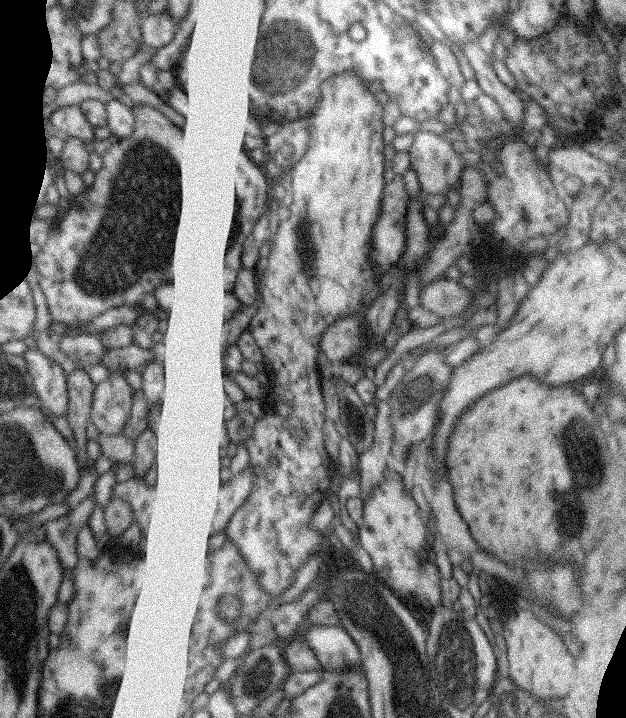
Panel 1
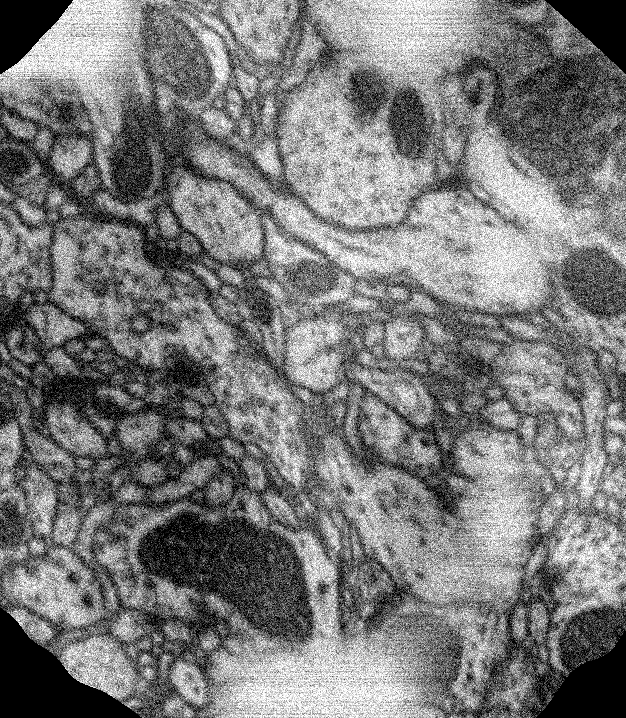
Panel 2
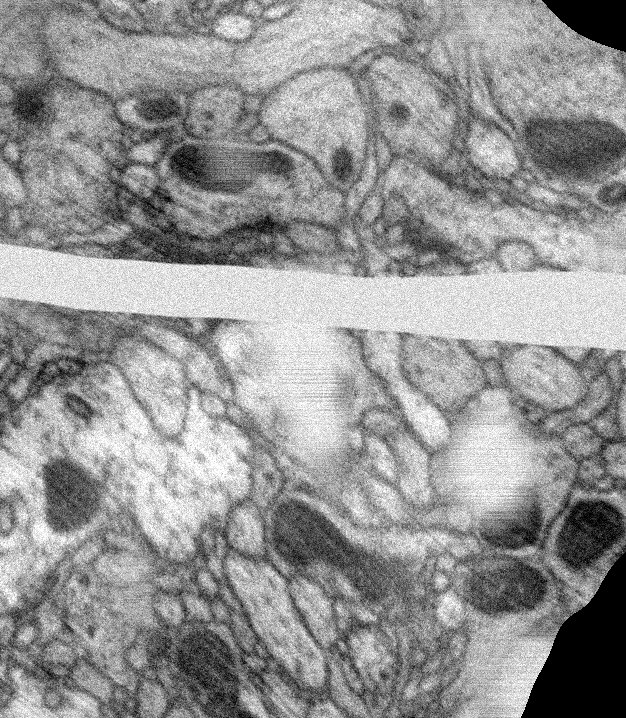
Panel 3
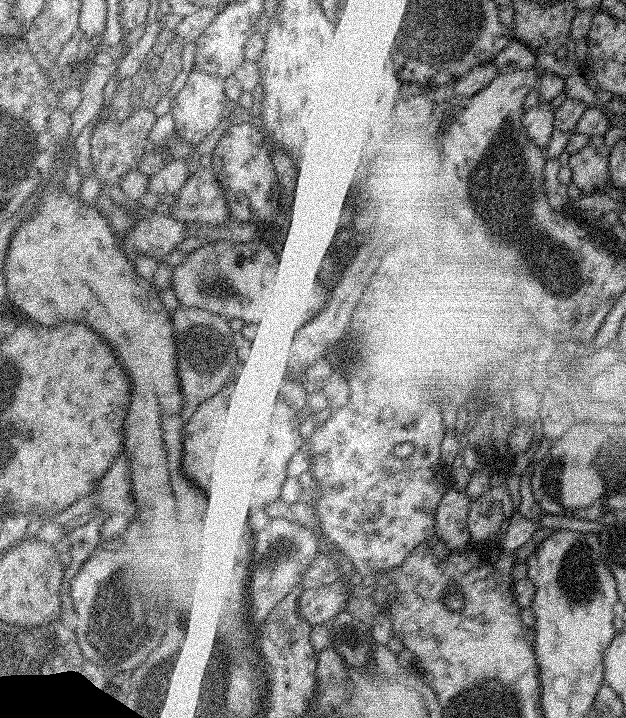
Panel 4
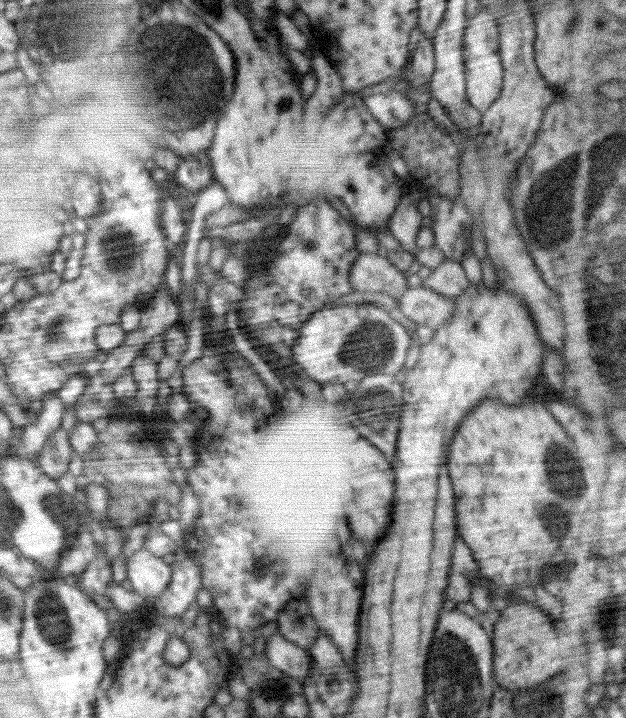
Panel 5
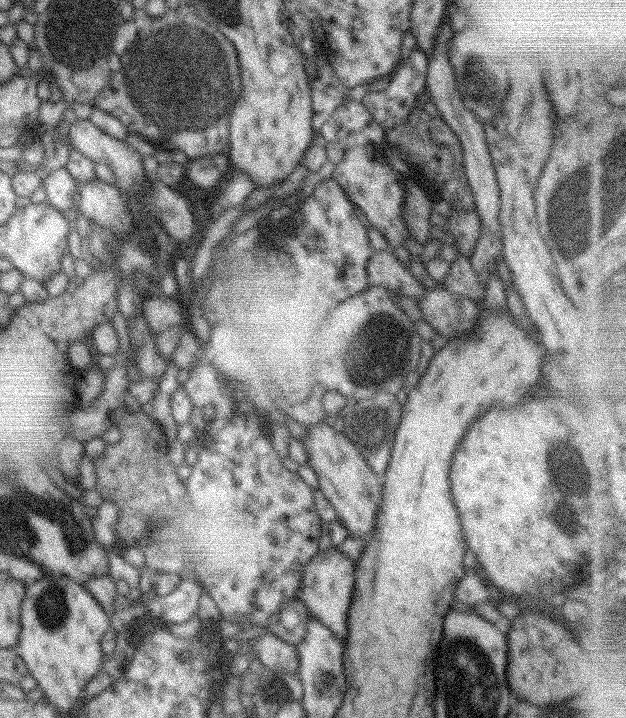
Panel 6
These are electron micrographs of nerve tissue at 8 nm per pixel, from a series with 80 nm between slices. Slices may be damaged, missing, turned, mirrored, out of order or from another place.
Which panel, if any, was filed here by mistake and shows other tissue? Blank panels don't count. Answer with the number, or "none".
3

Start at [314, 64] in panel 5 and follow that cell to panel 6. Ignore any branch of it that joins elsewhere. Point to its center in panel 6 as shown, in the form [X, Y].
[328, 93]

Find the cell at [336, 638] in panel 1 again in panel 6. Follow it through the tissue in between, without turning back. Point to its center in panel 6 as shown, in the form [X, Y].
[276, 655]

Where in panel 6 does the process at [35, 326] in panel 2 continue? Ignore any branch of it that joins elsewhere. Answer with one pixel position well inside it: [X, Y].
[178, 608]

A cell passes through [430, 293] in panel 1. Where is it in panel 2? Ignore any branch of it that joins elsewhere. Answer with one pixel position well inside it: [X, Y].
[403, 333]

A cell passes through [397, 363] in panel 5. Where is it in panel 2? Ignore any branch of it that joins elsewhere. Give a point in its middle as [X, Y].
[315, 352]

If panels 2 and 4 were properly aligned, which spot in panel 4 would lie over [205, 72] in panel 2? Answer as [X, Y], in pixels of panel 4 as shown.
[119, 577]

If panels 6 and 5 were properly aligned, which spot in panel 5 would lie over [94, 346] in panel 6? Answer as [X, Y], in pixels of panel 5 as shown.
[87, 343]

